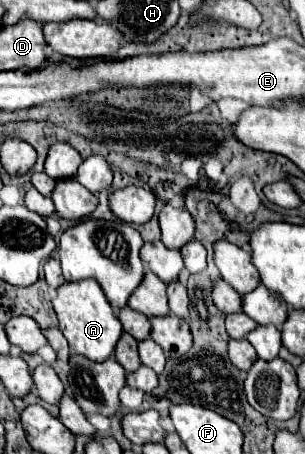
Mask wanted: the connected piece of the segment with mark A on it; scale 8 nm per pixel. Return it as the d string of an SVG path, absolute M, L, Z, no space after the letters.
M87 279L63 283L57 287L57 295L53 297L51 303L59 319L59 329L75 353L87 357L89 361L105 361L107 357L111 357L115 343L123 333L123 327L117 315L113 313L107 297L103 297L103 291L99 289L97 281Z

